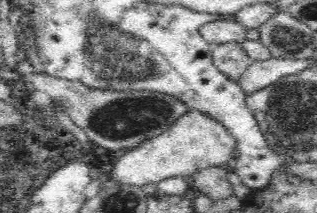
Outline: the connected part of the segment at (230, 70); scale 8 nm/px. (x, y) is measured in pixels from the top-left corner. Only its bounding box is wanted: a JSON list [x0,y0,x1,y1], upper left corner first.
[212,42,253,82]

